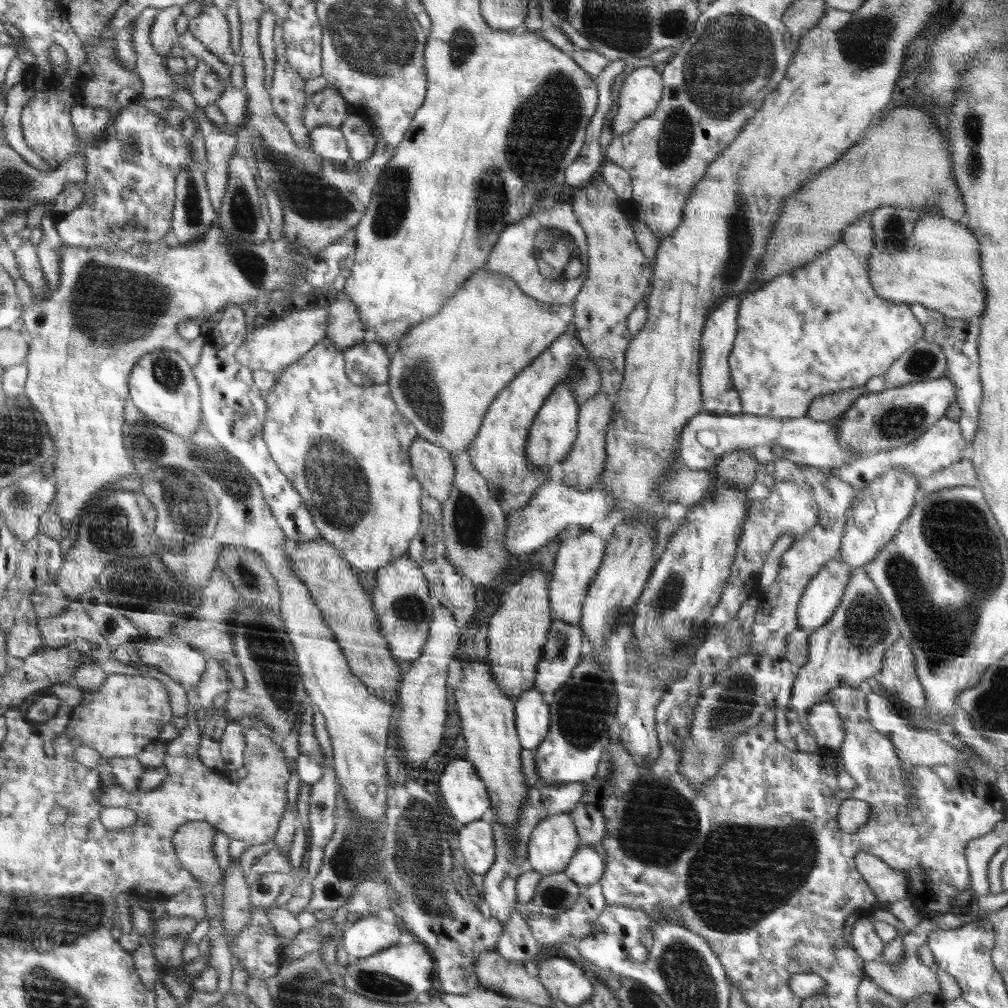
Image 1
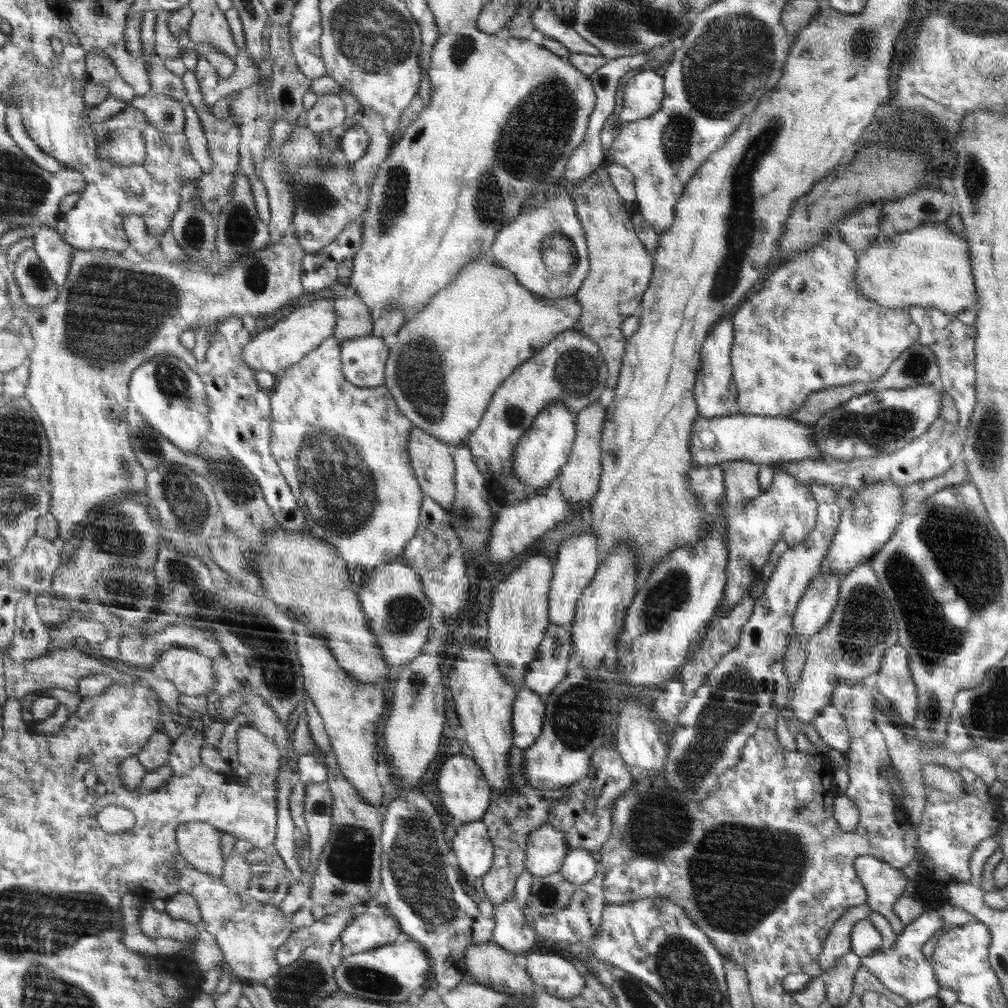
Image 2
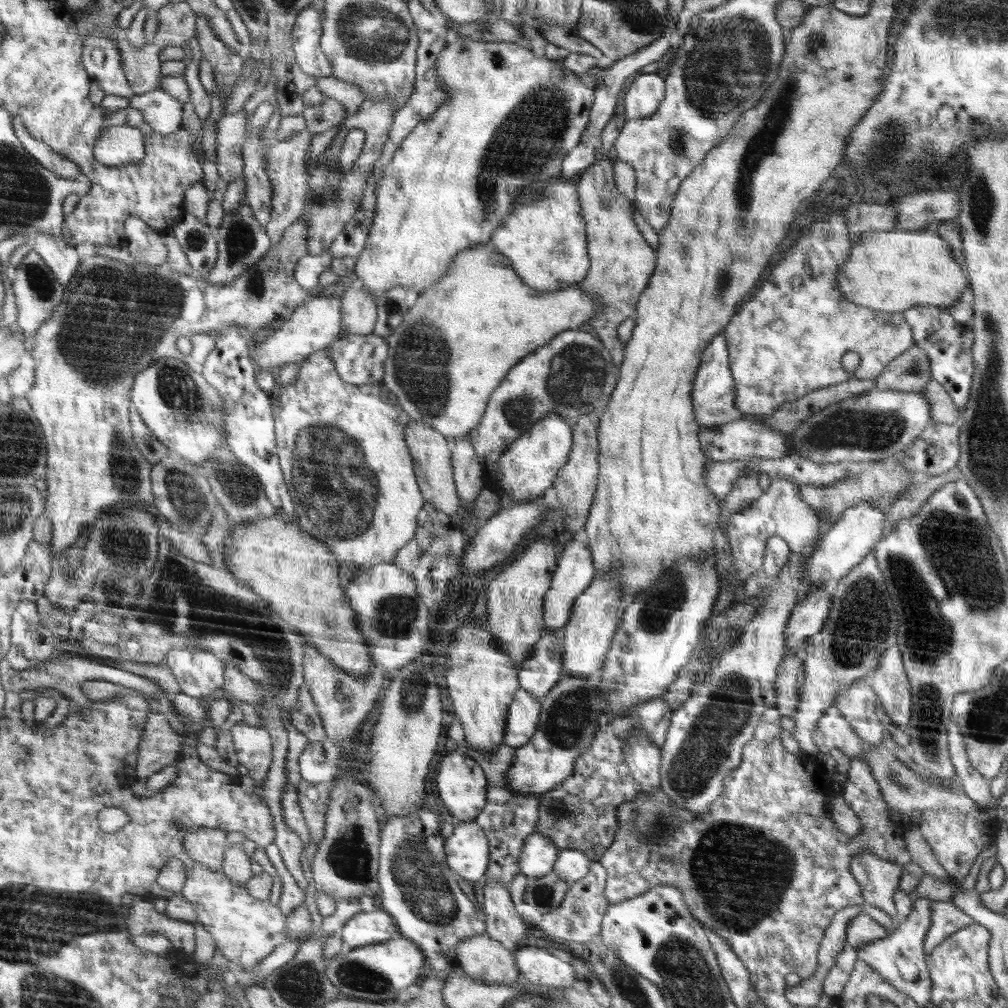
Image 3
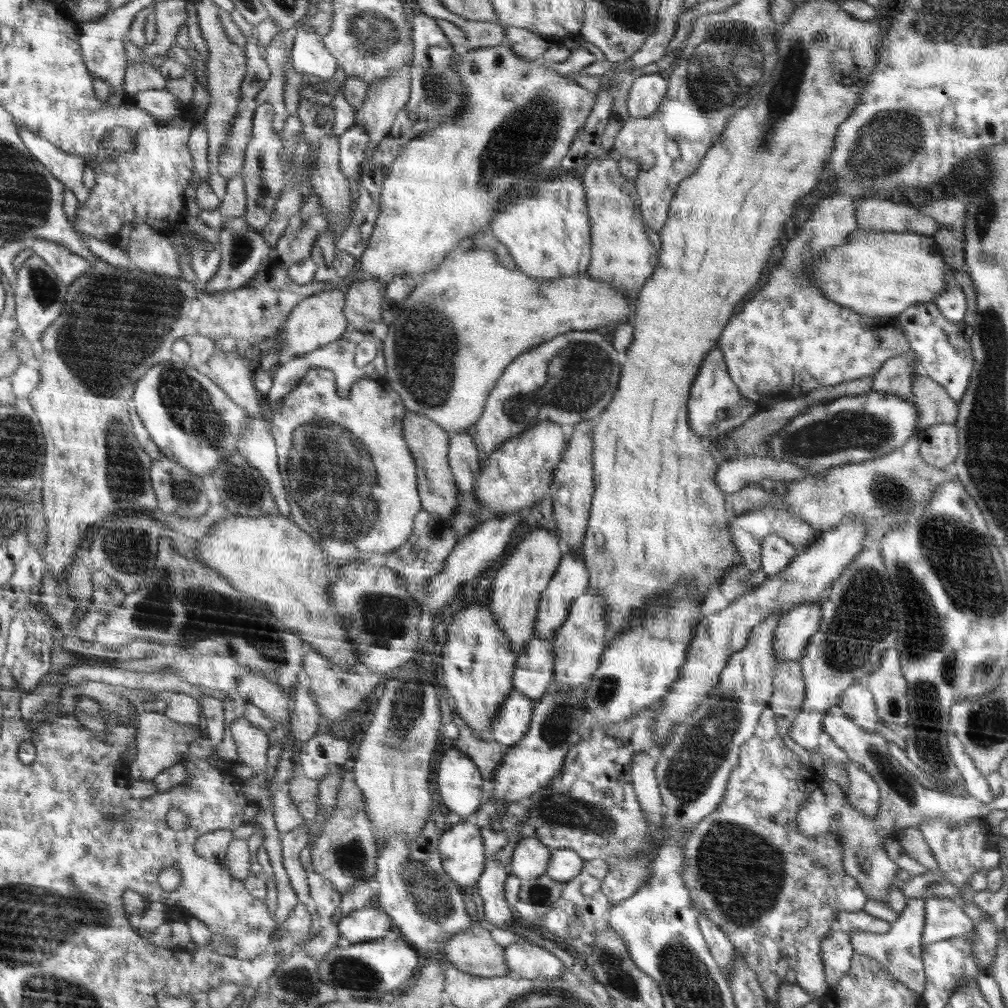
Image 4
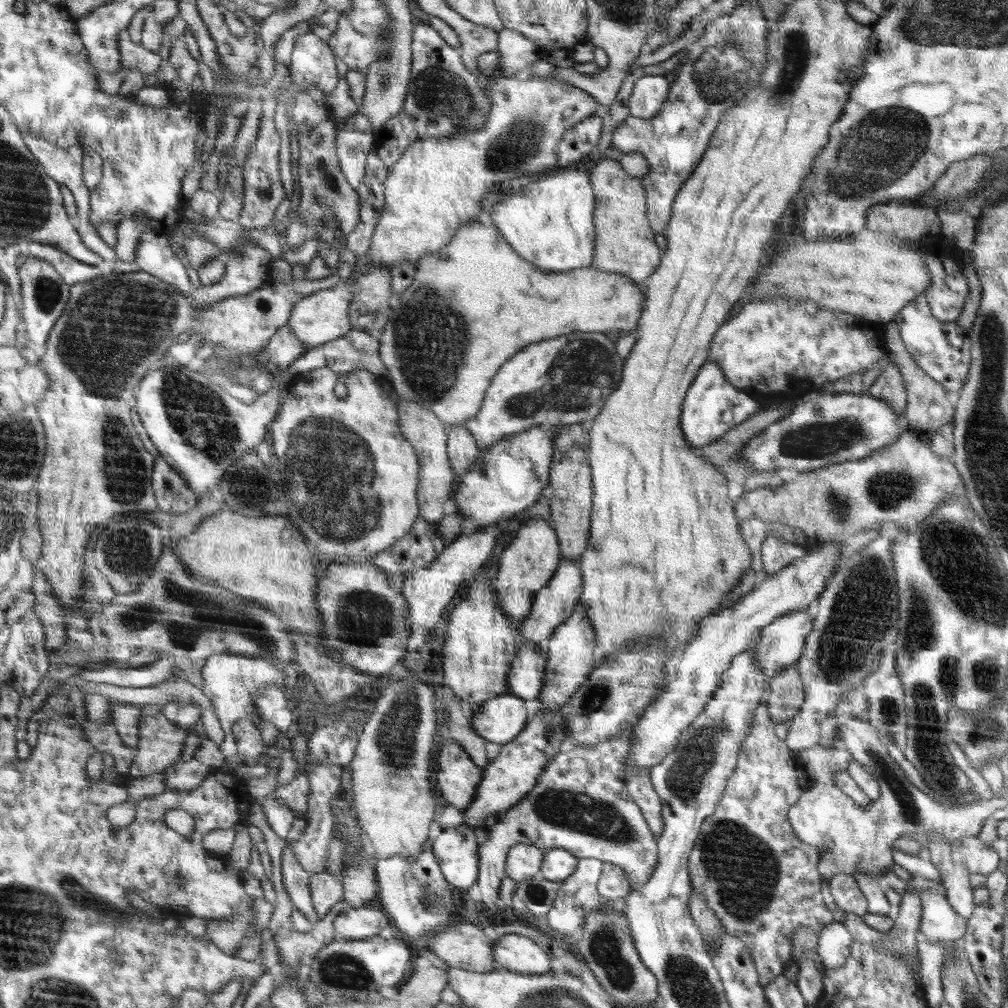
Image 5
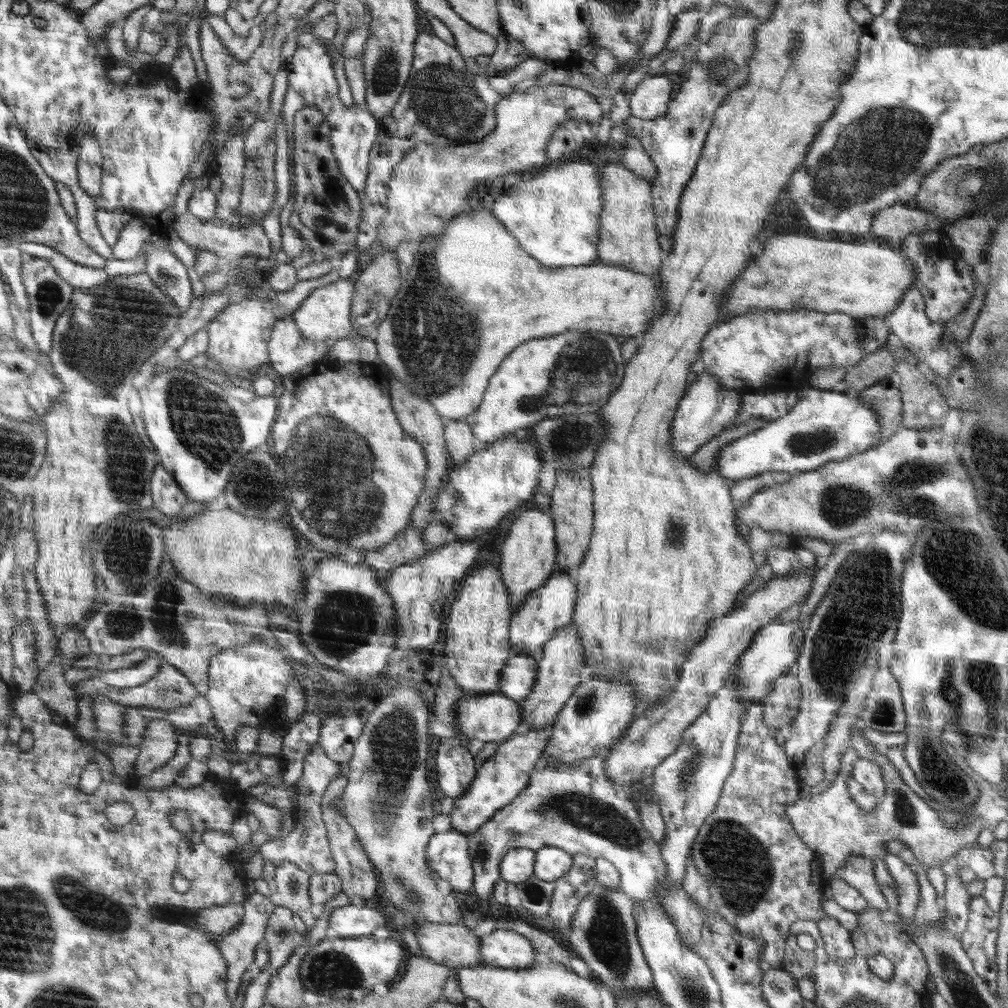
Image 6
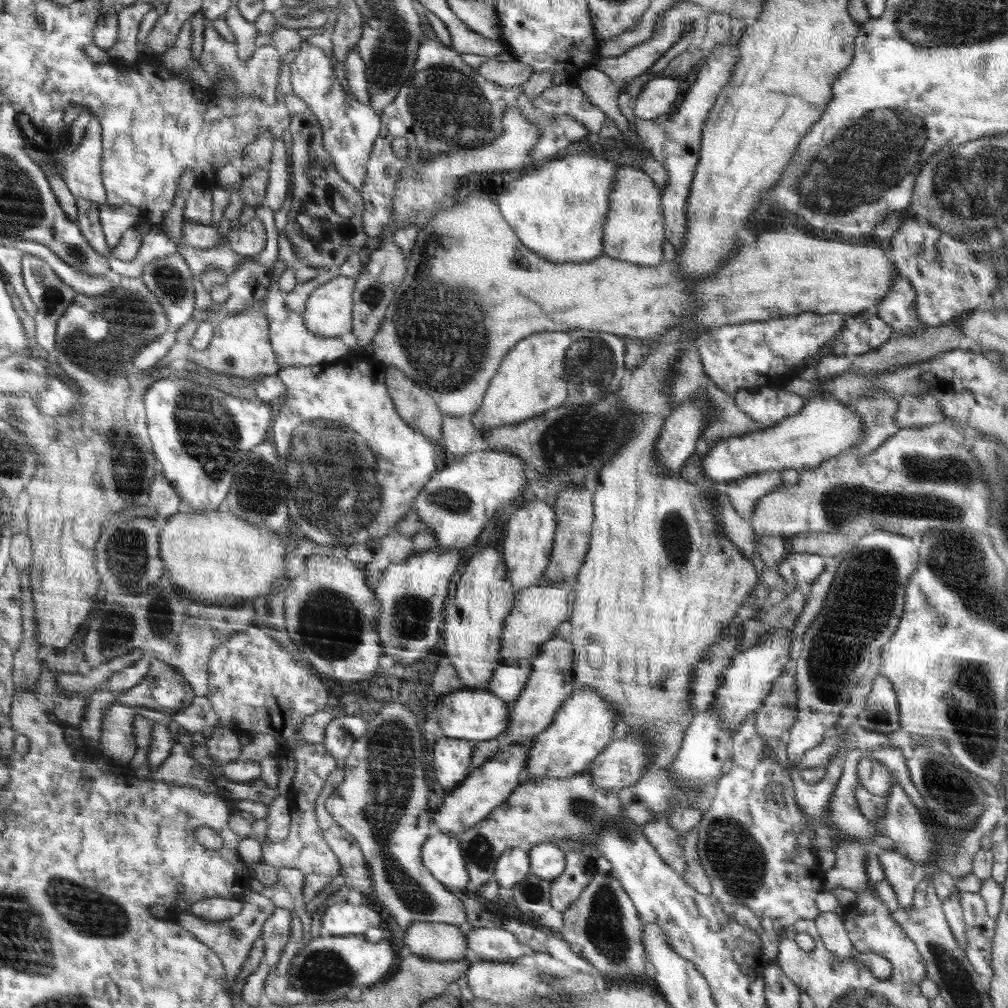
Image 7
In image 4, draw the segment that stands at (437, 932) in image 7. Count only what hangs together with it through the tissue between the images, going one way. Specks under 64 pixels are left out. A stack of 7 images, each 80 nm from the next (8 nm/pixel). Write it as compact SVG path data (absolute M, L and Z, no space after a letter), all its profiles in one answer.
M479 924L452 936L443 948L445 965L480 978L510 976L504 960L504 948Z

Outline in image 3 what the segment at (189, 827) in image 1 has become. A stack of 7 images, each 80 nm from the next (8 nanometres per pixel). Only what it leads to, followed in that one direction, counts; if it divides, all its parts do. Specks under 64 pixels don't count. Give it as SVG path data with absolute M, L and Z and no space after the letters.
M200 827L200 829L188 829L188 831L182 832L184 832L184 841L182 841L182 844L190 855L190 858L200 865L207 866L214 870L220 870L222 863L225 860L227 833L221 829L204 827Z

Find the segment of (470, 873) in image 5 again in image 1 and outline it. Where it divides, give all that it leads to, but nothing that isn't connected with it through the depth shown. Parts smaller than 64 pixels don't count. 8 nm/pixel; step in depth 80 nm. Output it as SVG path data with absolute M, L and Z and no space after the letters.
M482 818L460 825L458 830L458 846L466 862L465 868L473 876L486 874L495 862L495 832L492 824Z

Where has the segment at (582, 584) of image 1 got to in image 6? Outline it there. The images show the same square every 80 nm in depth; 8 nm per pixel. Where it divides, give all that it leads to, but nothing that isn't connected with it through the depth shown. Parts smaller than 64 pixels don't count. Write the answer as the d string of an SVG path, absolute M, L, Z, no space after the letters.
M557 570L546 584L533 590L511 616L512 656L527 654L538 661L542 659L544 644L550 641L560 628L566 627L571 622L576 600L578 600L578 583L572 582L566 570Z

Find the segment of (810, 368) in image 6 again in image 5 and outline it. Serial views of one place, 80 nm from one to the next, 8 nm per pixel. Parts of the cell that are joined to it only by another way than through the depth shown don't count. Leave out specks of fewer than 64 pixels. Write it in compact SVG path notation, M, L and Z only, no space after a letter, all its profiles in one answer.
M773 296L749 302L740 308L738 315L727 320L712 337L712 348L707 360L715 360L726 380L753 398L758 404L780 404L795 401L798 397L816 391L827 382L838 381L851 374L862 373L878 361L887 358L885 325L865 317L820 308L811 298L793 300Z

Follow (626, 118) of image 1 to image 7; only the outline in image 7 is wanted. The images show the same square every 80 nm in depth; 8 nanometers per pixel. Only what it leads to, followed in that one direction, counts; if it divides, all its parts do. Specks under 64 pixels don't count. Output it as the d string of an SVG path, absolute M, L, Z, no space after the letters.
M674 77L655 78L647 84L643 84L641 92L635 99L635 116L642 120L659 120L667 117L671 110L676 106L676 101L682 97L678 81Z

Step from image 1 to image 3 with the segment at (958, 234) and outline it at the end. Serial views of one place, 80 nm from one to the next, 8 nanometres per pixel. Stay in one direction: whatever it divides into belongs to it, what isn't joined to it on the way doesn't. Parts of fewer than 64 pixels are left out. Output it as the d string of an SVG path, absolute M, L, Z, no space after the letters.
M935 228L920 231L887 231L860 235L860 242L853 244L850 257L846 257L838 269L838 289L854 304L865 306L882 312L904 312L916 305L934 305L943 309L961 299L962 293L970 284L962 272L962 267L953 256L947 244L936 232Z

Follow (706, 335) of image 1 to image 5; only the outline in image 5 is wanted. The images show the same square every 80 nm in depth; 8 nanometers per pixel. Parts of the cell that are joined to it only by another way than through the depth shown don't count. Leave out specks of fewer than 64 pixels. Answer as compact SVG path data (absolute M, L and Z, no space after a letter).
M707 360L689 386L682 405L680 426L683 437L689 446L695 448L710 444L733 426L756 414L757 408L758 402L726 380L721 366L715 360Z

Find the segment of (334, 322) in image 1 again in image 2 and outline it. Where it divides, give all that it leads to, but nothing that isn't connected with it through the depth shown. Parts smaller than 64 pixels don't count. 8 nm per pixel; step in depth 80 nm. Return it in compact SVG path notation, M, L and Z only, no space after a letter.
M356 293L338 298L334 303L335 310L340 310L340 330L335 330L334 336L341 342L371 334L374 318Z

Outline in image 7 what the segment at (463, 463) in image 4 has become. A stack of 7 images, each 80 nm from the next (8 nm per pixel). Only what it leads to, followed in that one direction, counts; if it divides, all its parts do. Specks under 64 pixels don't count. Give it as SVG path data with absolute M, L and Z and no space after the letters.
M445 414L443 424L444 446L447 446L449 453L452 453L452 460L464 458L472 446L472 440L478 431L471 421L471 417L470 414L465 414L462 417Z

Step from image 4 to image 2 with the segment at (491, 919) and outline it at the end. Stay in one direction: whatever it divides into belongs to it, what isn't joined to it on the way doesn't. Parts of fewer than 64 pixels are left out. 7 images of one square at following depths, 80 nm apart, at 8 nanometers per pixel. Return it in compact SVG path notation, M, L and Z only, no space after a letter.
M514 898L494 905L493 912L495 930L491 940L513 955L526 956L540 939L531 920Z

